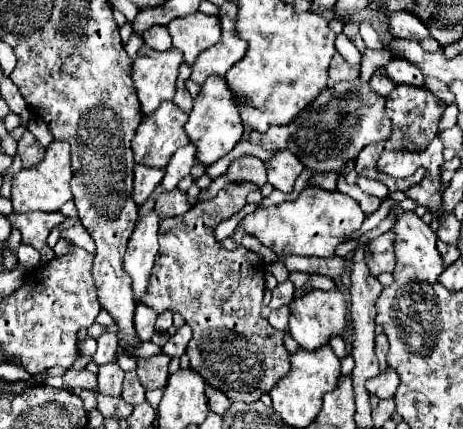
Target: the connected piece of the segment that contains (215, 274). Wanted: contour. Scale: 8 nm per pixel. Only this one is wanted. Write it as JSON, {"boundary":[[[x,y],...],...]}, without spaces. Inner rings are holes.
{"boundary":[[[231,181],[215,195],[215,199],[195,203],[183,215],[163,219],[159,223],[159,253],[153,265],[153,273],[149,277],[149,293],[141,297],[141,303],[155,309],[157,313],[163,311],[181,313],[185,323],[193,329],[193,337],[187,345],[191,369],[201,373],[211,387],[221,389],[231,401],[245,401],[245,403],[253,403],[261,397],[261,393],[269,393],[273,385],[291,369],[289,351],[283,345],[283,331],[273,329],[269,321],[261,317],[261,303],[265,291],[263,259],[257,253],[247,251],[245,247],[227,251],[213,239],[215,225],[239,213],[247,203],[247,195],[257,189],[259,187],[255,183]]]}

